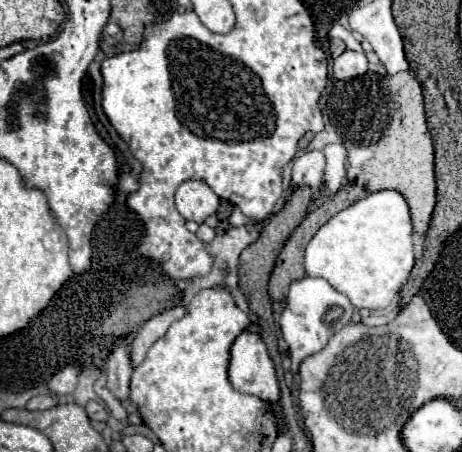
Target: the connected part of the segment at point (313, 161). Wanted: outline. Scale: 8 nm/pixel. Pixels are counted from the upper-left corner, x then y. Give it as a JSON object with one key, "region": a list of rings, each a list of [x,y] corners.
{"region":[[[312,150],[302,156],[296,156],[292,162],[292,186],[310,186],[316,188],[324,178],[326,158],[322,150]]]}

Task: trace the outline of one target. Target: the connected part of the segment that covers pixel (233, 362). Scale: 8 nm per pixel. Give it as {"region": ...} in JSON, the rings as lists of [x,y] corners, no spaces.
{"region":[[[242,332],[232,344],[228,376],[236,390],[276,402],[280,396],[276,368],[264,340],[258,334]]]}

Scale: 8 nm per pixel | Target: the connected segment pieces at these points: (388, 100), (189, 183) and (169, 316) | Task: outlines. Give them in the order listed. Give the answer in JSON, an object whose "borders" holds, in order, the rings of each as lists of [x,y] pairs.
{"borders":[[[[368,72],[348,82],[334,82],[332,92],[328,96],[328,112],[338,134],[342,134],[342,140],[348,150],[346,158],[348,180],[350,182],[356,180],[368,192],[396,188],[404,196],[412,214],[414,248],[420,254],[430,224],[430,216],[436,204],[436,182],[434,182],[434,146],[426,128],[424,98],[418,80],[410,72],[398,72],[394,76],[378,76],[374,72]]],[[[186,180],[176,190],[176,208],[186,220],[202,224],[208,216],[216,214],[220,198],[202,180]]],[[[174,306],[174,308],[168,308],[160,314],[152,316],[148,322],[144,322],[138,336],[136,336],[136,340],[132,342],[132,366],[138,366],[144,360],[148,348],[158,338],[162,338],[166,334],[166,330],[172,322],[180,320],[182,316],[186,316],[186,306]]]]}

